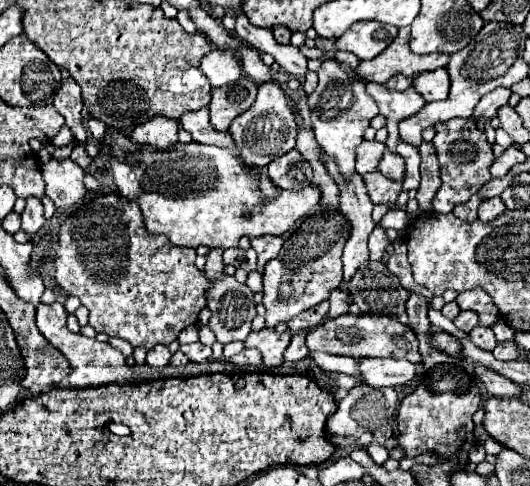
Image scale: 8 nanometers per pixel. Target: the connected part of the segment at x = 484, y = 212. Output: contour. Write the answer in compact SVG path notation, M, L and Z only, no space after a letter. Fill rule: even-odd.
M492 197L492 199L484 199L478 207L478 219L480 221L492 221L496 219L498 215L502 215L506 211L504 203L500 197Z

